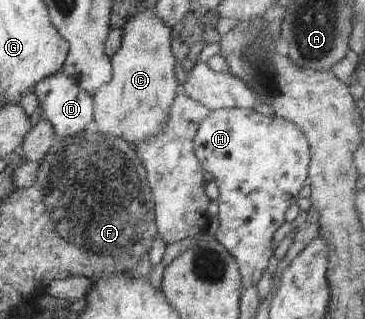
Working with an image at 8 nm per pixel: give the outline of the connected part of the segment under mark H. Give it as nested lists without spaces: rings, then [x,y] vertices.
[[[232,108],[212,111],[200,124],[194,140],[194,154],[203,171],[212,175],[220,191],[218,222],[220,227],[214,239],[228,250],[236,262],[242,287],[254,286],[269,268],[274,232],[285,222],[286,211],[299,200],[299,192],[309,177],[310,148],[304,134],[292,122],[265,116],[255,109]]]

